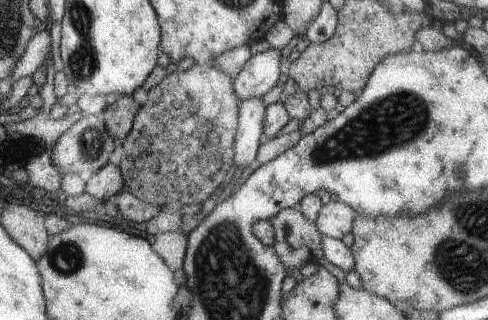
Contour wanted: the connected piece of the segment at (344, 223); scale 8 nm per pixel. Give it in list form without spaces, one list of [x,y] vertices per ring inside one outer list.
[[[332,199],[328,204],[322,205],[314,223],[321,235],[342,239],[352,232],[356,214],[349,204]]]

